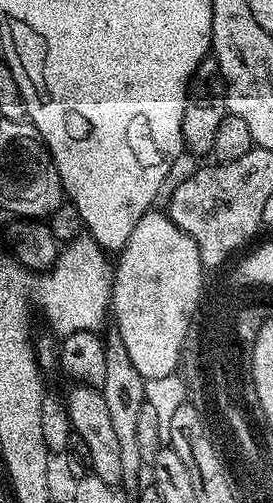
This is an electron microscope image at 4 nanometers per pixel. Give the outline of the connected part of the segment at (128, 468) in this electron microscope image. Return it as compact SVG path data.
M115 332L110 333L110 338L106 337L104 343L107 373L103 375L103 384L99 389L103 400L107 400L107 412L111 416L111 424L119 439L119 456L123 463L121 482L126 487L133 485L136 487L142 481L140 478L143 459L139 452L139 436L135 436L135 431L139 424L139 408L143 408L145 403L147 379L139 376L139 372L135 372L135 364L131 364L131 356L127 348L123 348L123 340L119 335Z

